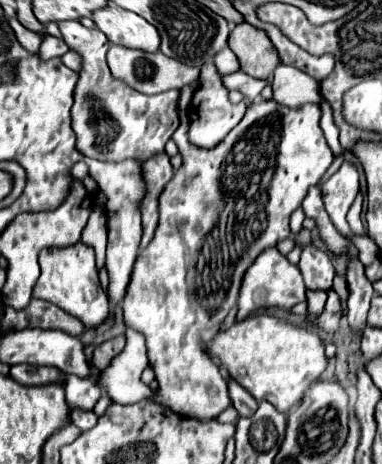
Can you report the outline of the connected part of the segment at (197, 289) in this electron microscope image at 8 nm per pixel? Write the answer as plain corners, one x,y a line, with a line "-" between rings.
263,100
259,104
249,104
247,108
247,114
243,116
243,120
223,138
223,142
219,142
215,148
211,150
205,150
205,148
197,148
193,144
189,144
188,139
188,115
184,115
181,118
181,123
178,129
173,134
172,138
177,142
179,146
179,154
183,156
183,164
181,168
175,172
175,176
169,180
169,184
165,186
165,190
161,192
161,198
159,198
159,226
155,230
155,236
153,240
149,242
149,246
145,250
139,252
137,260
135,260
135,266
133,266
133,274
131,274
131,282
127,286
127,292
125,292
125,298
123,298
123,316
125,316
125,324
133,330
137,330
139,334
145,336
147,340
147,354
149,354
149,364
155,372
155,380
159,384
157,388
157,394
153,398
155,404
161,404
165,406
167,410
173,410
175,414
181,414
181,416
195,416
195,418
205,418
205,420
213,420
217,418
227,406
229,406
229,392
227,392
227,382
225,378
221,376
221,370
219,366
205,354
203,350
203,342
201,342
201,336
199,332
203,328
211,328
215,324
223,324
225,316
229,314
229,310
237,304
237,298
239,298
239,288
241,288
241,278
245,276
245,270
255,262
257,254
261,254
263,250
271,248
271,246
277,246
281,240
285,240
289,236
289,216
295,208
301,206
309,186
315,186
319,182
319,178
325,174
325,170
331,166
333,162
333,154
327,146
327,140
323,136
323,130
321,130
321,110
317,104
303,104
301,108
287,108
287,106
281,106
277,104
275,100

